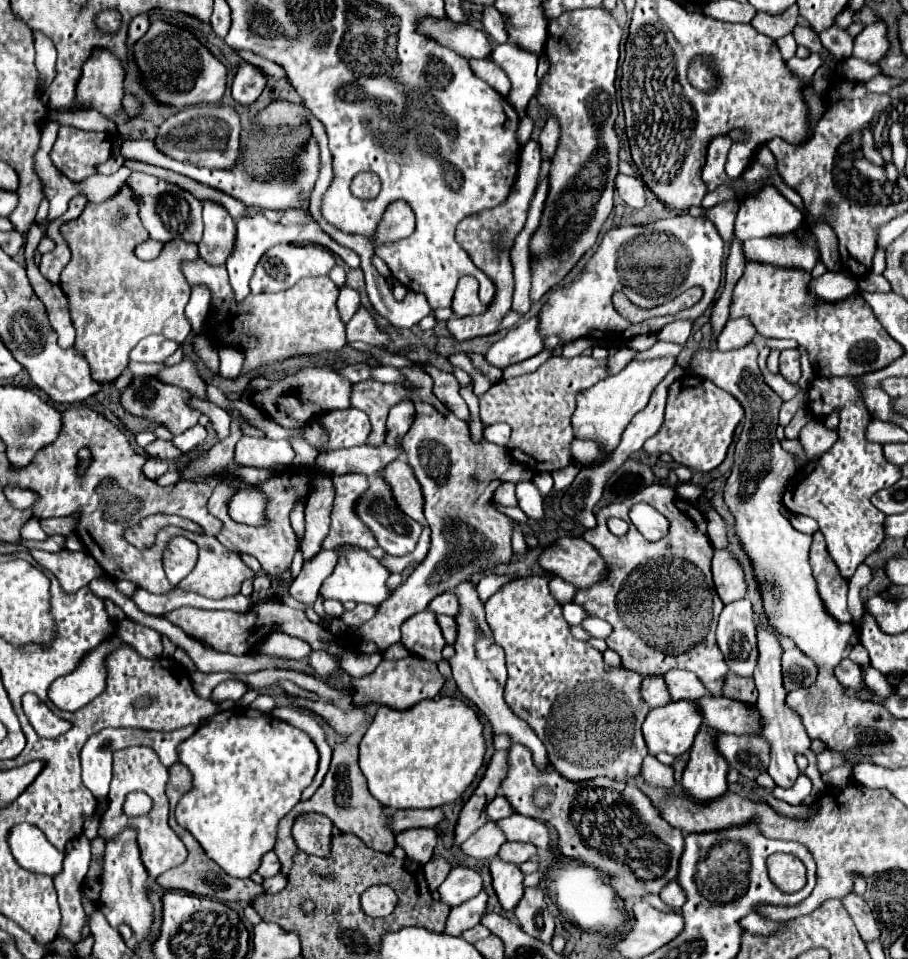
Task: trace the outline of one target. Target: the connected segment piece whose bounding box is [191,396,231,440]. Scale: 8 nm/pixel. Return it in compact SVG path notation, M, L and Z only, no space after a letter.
M195 396L191 398L191 406L195 406L195 410L199 410L199 412L203 412L203 414L207 414L211 418L211 424L213 424L219 440L229 436L229 426L231 426L229 412L225 412L223 408L219 408L213 402L203 402L203 400L195 398Z

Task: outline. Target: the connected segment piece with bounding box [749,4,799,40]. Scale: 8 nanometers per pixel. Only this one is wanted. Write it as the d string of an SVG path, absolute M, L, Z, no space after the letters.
M793 4L783 14L775 14L775 16L767 14L767 12L757 12L749 24L759 34L765 34L765 36L777 40L777 38L793 32L797 22L799 22L799 10L797 10L797 4Z

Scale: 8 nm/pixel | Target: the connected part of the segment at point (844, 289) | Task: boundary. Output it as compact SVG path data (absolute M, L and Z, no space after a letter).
M825 272L819 278L813 278L809 284L811 292L817 294L819 298L827 300L827 302L839 302L845 300L847 296L851 296L857 288L855 282L851 282L849 276L845 276L843 272Z

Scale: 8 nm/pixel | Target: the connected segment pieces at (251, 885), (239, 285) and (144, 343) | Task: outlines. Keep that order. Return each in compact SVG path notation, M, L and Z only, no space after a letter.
M177 820L173 822L173 828L175 828L177 836L185 842L185 846L189 850L189 856L187 856L187 860L181 866L177 866L177 868L169 870L167 874L163 874L157 880L159 886L163 886L163 888L175 888L175 890L187 890L187 892L193 892L195 896L207 896L211 900L221 900L221 902L251 902L253 898L257 898L258 895L264 892L263 886L255 883L250 878L238 879L227 876L211 858L207 858L207 854L201 848L201 844L187 830L183 830L177 824Z
M253 214L253 216L247 216L247 218L241 218L237 222L237 240L235 240L235 250L231 254L231 258L227 260L227 272L229 272L229 278L231 278L231 288L235 292L235 300L237 302L243 302L251 290L249 290L249 280L253 276L253 270L255 270L255 264L259 262L259 258L265 254L267 248L275 246L275 244L281 244L281 242L295 242L295 244L303 244L303 242L319 242L321 246L327 246L333 254L337 254L339 258L343 258L351 268L357 268L359 266L359 256L353 252L353 250L347 250L345 246L339 246L333 238L329 238L329 234L325 234L321 230L321 226L311 220L307 224L293 224L293 226L281 226L281 224L271 224L267 218L259 216L259 214Z
M147 336L143 338L129 354L135 362L163 362L177 350L177 342L171 342L163 336Z

